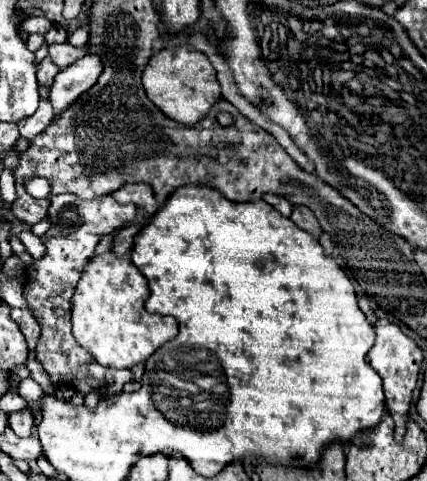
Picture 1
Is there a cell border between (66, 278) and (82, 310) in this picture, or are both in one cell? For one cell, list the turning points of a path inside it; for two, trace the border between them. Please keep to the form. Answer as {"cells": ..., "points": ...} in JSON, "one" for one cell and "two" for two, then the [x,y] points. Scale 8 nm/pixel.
{"cells":"two","points":[[94,255],[89,259],[87,265],[83,267],[81,278],[75,287],[73,297],[71,297],[72,332],[77,343],[87,350]]}

